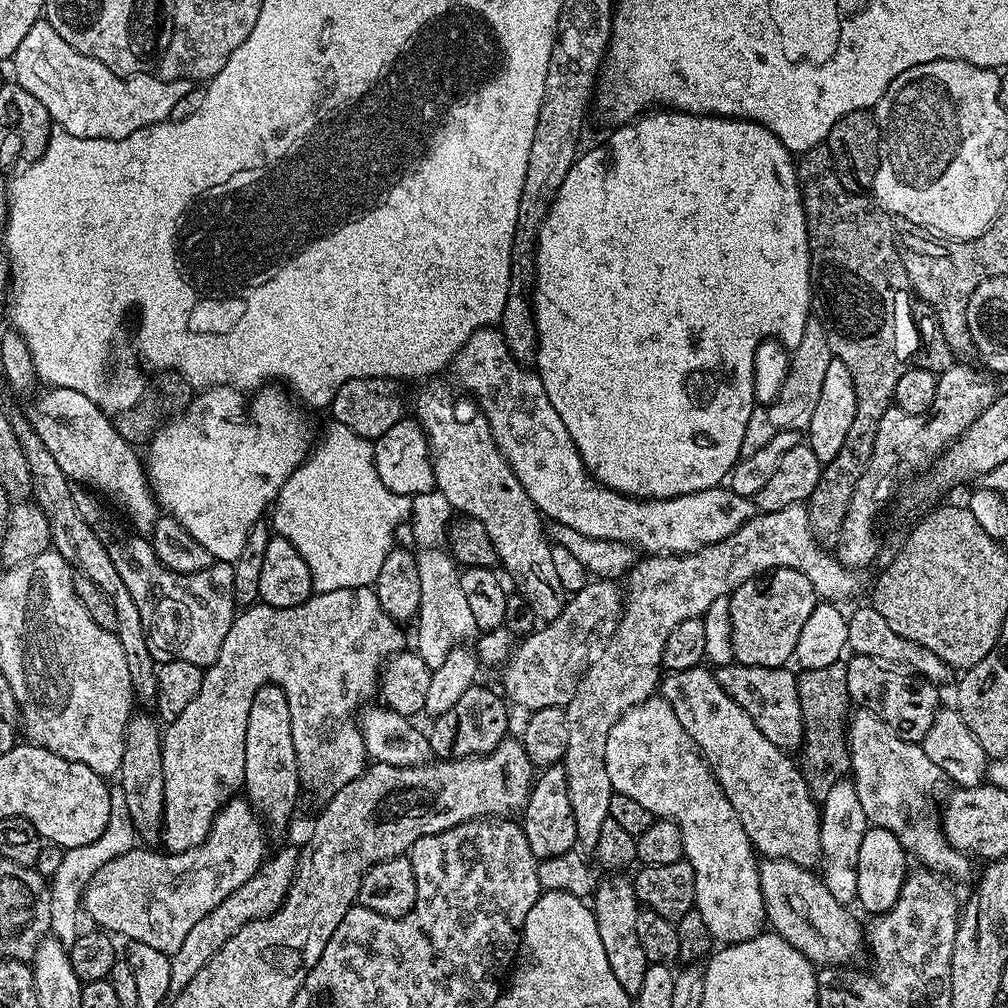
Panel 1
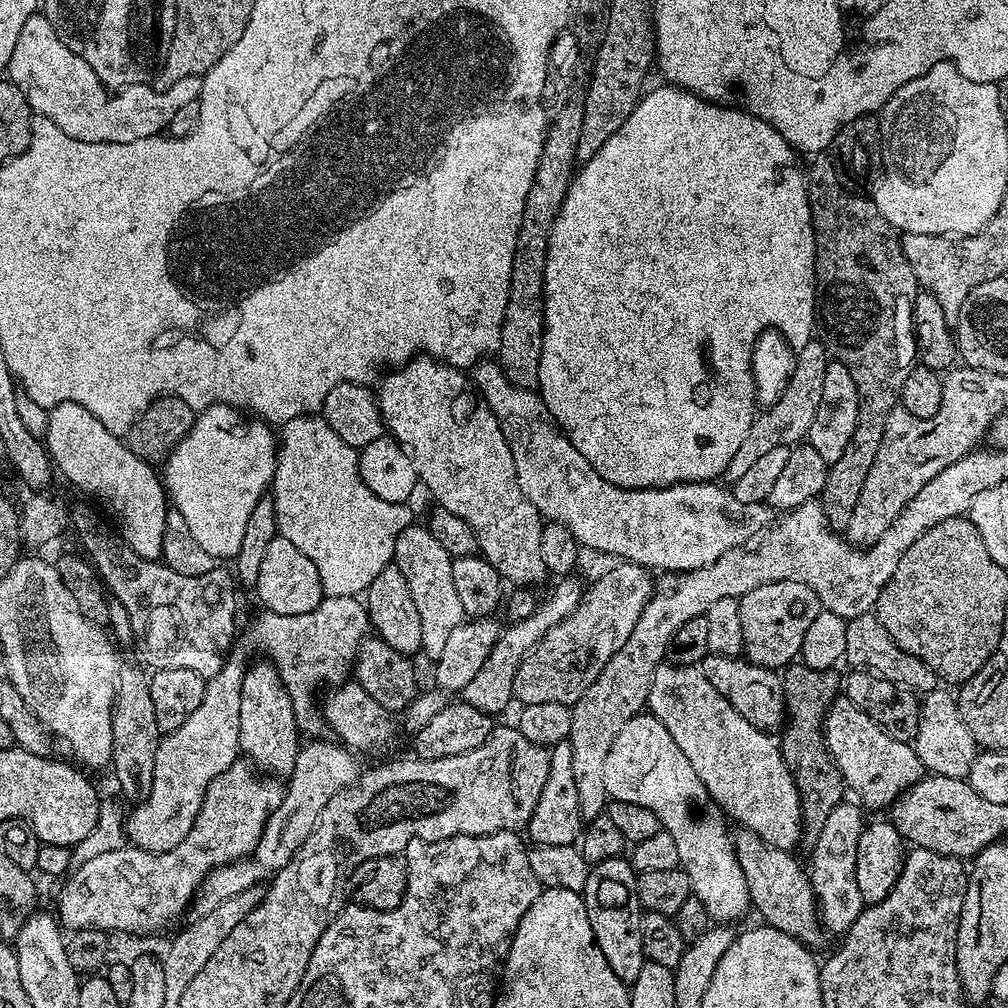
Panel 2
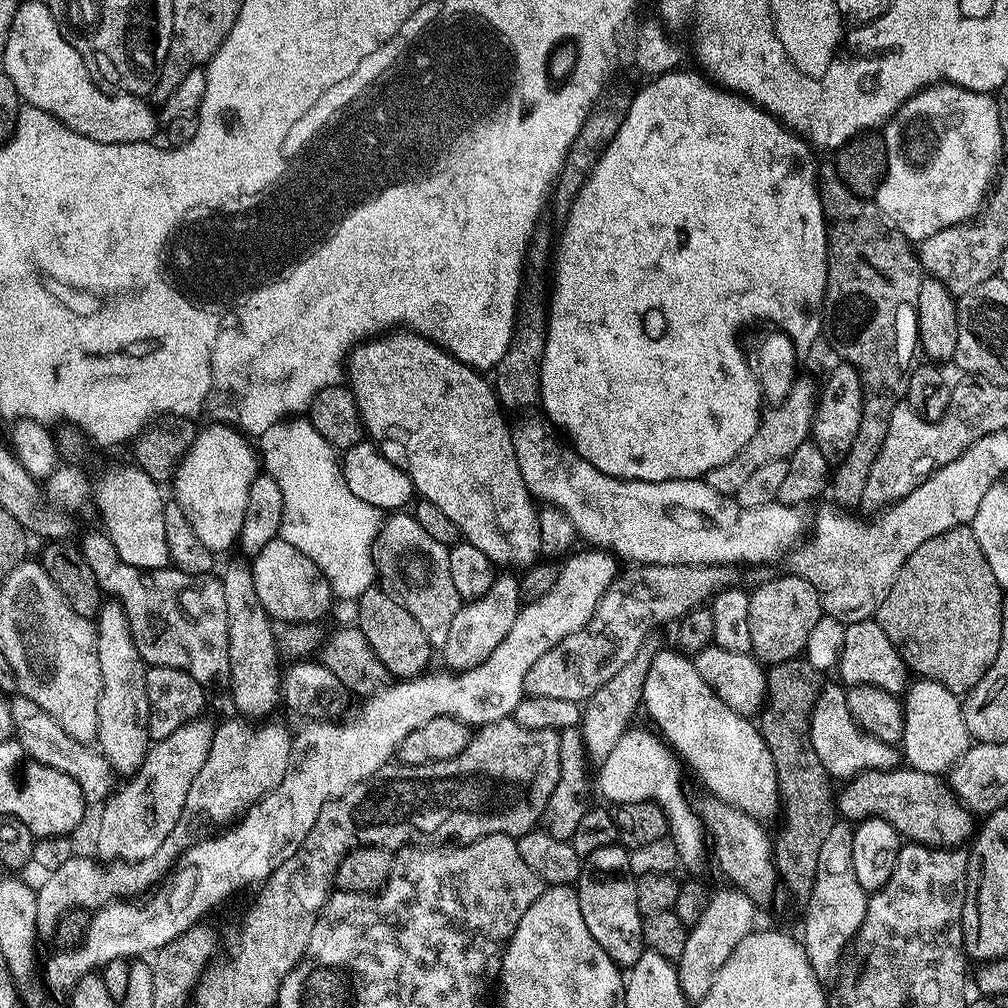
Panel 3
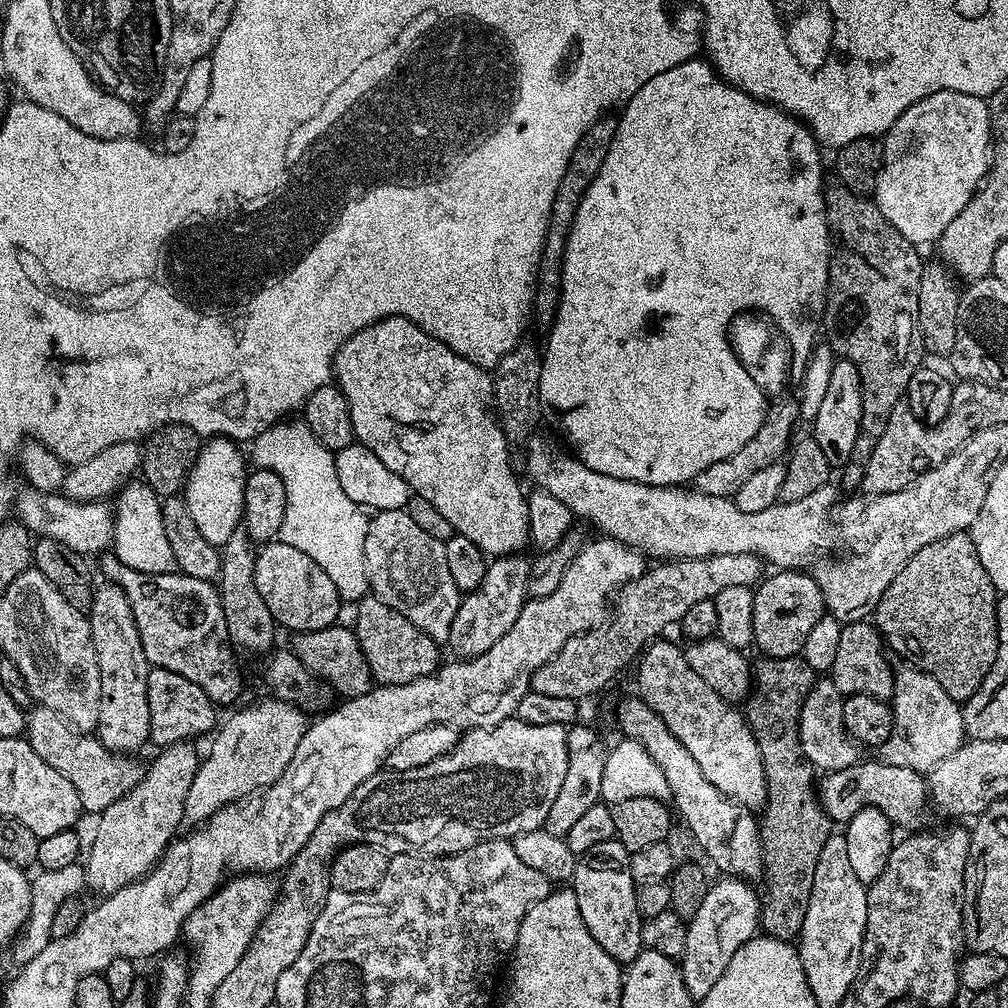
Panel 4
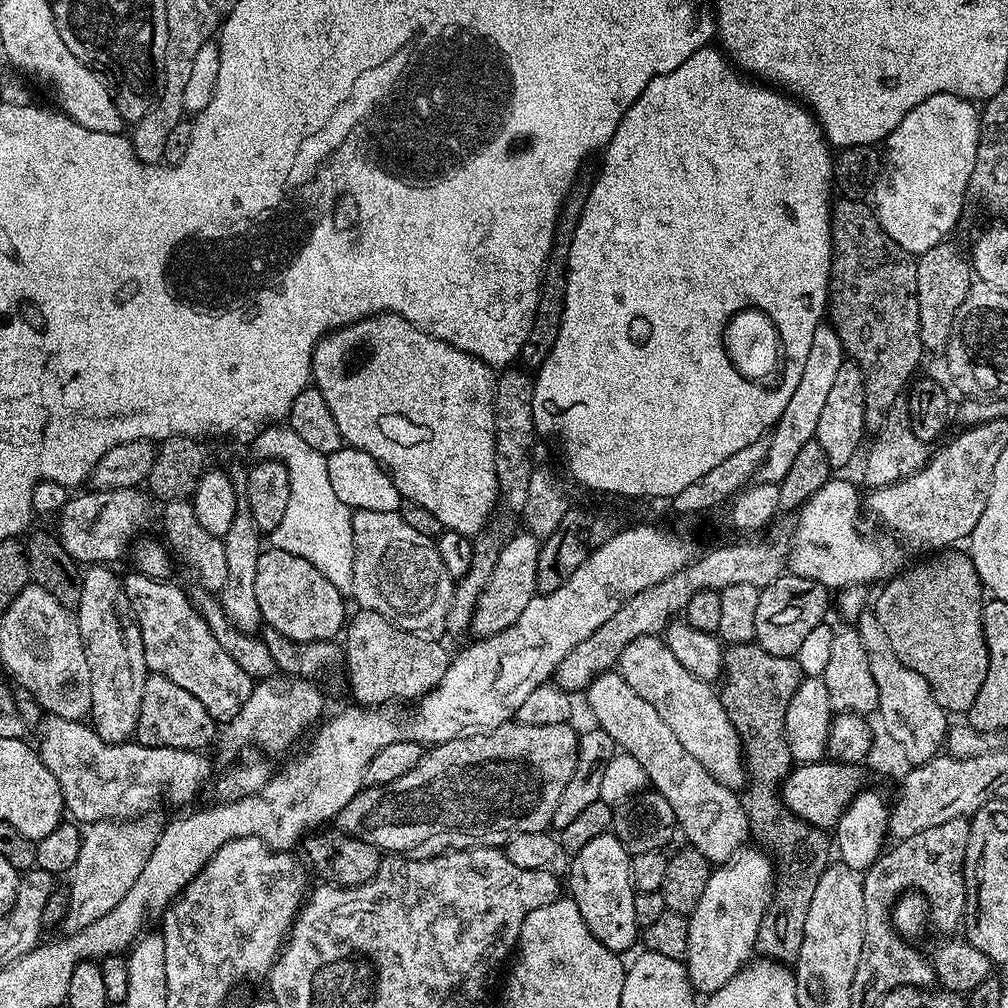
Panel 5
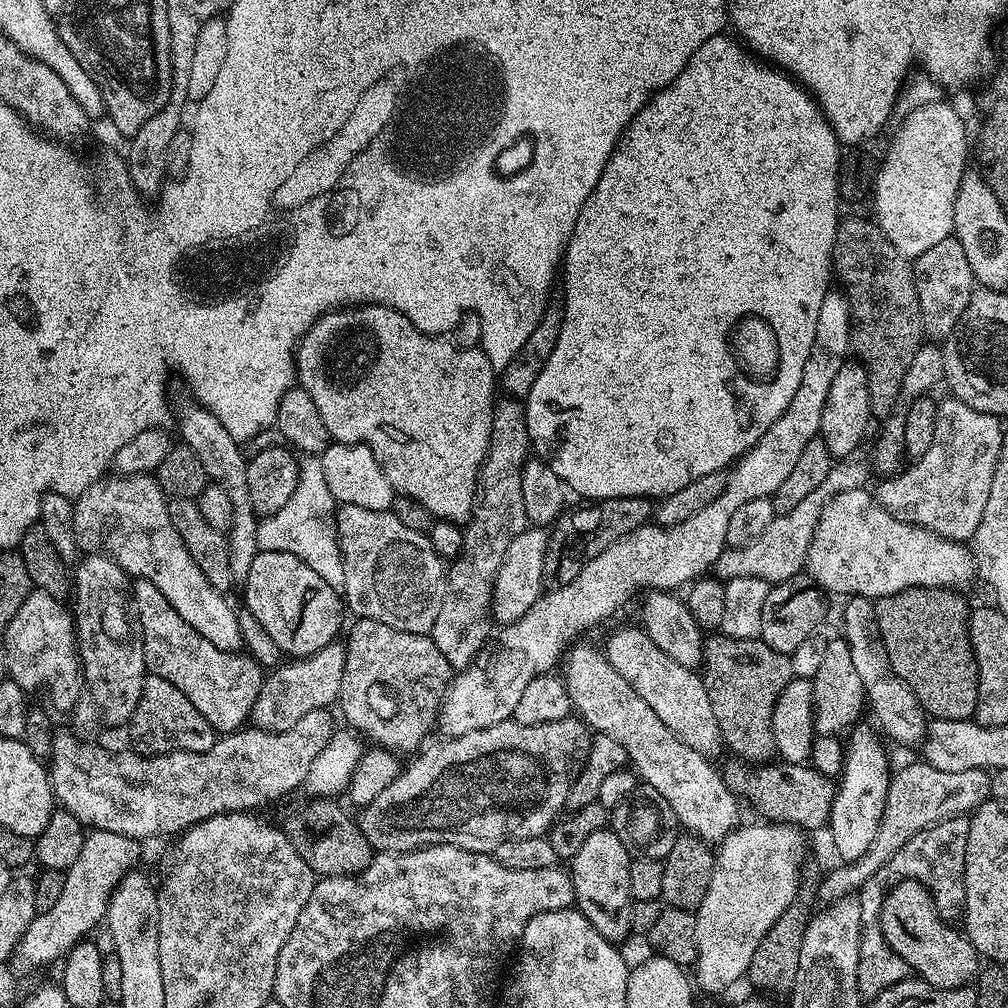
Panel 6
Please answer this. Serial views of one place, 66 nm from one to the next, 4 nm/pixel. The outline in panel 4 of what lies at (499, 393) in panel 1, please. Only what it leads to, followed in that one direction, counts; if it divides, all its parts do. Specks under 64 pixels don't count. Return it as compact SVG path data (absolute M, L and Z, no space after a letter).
M540 435L529 436L523 449L528 476L536 483L533 485L558 498L577 521L593 524L601 537L635 548L648 558L660 556L656 558L675 562L722 554L754 554L761 561L772 563L773 569L800 570L823 542L828 511L836 500L833 485L827 483L814 490L814 494L806 494L806 498L777 502L766 510L743 512L738 510L735 499L707 496L688 486L659 488L603 476L590 470L571 451L563 452L550 437Z

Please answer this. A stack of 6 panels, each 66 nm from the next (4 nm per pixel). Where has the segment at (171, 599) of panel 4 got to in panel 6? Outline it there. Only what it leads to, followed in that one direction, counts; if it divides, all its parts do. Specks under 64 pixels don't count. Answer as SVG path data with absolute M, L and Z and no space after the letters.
M136 580L131 585L132 602L136 610L136 617L140 619L140 629L144 635L144 666L151 675L166 678L170 686L178 686L186 698L190 698L194 710L210 722L210 726L217 734L238 732L249 723L254 702L258 702L258 694L264 685L265 669L251 658L243 660L240 652L218 650L214 642L206 642L198 630L194 630L182 618L178 618L178 610L162 598L162 594L149 580Z

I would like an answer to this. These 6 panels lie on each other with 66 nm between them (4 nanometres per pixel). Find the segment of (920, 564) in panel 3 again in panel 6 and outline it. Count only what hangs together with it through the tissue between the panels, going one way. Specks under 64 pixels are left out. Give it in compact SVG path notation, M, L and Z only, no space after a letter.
M907 588L875 601L876 621L899 680L905 680L929 717L971 720L978 702L980 671L968 633L970 604L951 588Z

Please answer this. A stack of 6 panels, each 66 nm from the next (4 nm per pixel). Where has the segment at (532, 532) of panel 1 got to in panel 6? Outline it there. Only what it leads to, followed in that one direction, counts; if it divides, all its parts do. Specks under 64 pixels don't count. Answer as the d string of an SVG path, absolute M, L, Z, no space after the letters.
M357 304L345 306L319 316L306 330L304 337L296 345L296 380L299 387L310 394L314 406L318 406L318 414L322 414L322 422L326 422L329 437L337 444L365 444L378 458L378 466L390 478L393 493L409 496L414 502L426 506L426 510L436 520L451 520L453 522L467 521L476 506L478 495L478 481L480 466L486 458L486 450L492 433L492 410L498 393L498 372L493 368L490 358L486 358L484 349L479 346L473 348L455 348L454 345L440 334L429 334L421 328L416 328L404 317L403 312L387 308L381 304Z

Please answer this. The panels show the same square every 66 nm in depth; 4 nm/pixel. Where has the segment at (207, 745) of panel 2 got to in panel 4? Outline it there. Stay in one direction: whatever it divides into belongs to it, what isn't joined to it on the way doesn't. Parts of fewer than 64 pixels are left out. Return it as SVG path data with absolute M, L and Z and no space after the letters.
M181 742L161 747L152 765L143 769L140 781L122 799L99 813L92 849L86 852L86 882L94 891L111 894L138 880L172 843L176 827L184 820L184 807L190 804L194 774L200 768L202 756L196 753L194 745Z

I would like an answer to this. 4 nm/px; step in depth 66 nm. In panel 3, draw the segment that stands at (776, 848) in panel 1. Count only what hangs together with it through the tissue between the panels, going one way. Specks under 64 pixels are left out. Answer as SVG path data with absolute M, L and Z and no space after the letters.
M657 651L653 655L650 670L646 672L643 711L648 711L649 718L657 724L655 727L659 735L687 767L689 764L696 771L697 778L720 799L721 805L742 810L761 822L769 822L775 816L777 819L782 808L780 787L774 770L774 758L770 758L770 750L759 727L749 717L730 710L730 706L726 706L726 702L722 702L722 698L718 698L706 682L702 682L702 674L698 674L695 663L689 657L679 651L671 651Z

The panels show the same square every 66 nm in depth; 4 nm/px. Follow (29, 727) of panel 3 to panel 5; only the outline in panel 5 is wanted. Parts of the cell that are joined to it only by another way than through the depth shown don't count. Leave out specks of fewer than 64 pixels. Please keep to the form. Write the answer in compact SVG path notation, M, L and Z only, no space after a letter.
M45 715L38 729L40 760L58 778L58 786L64 795L67 815L81 825L97 824L103 820L127 820L143 813L160 796L163 788L168 788L168 796L176 804L188 804L200 792L200 787L208 780L212 764L204 757L203 751L187 752L181 748L147 748L135 742L107 744L87 723Z

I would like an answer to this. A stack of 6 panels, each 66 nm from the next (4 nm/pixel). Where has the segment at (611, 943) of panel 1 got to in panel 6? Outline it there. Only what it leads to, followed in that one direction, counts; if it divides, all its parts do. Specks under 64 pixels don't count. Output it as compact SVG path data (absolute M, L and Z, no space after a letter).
M611 827L598 830L586 838L586 843L578 849L578 854L570 862L570 875L574 886L575 907L602 934L602 938L621 942L633 935L630 926L630 910L633 898L630 894L630 866L633 857L629 856L626 846L618 839Z

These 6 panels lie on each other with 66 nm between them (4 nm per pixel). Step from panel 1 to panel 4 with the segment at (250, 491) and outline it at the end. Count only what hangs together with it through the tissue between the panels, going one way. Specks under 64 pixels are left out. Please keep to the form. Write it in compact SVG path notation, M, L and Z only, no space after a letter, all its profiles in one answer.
M212 438L201 447L192 468L188 471L182 495L194 518L194 526L202 530L206 542L222 546L236 528L241 527L244 518L244 479L249 469L244 468L246 456L239 452L237 441L227 438Z

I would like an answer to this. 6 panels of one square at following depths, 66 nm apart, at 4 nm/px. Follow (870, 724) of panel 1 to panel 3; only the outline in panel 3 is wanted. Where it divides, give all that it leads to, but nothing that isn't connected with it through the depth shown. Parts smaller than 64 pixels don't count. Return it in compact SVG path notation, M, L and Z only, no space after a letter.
M825 683L821 687L816 704L812 708L810 742L814 754L818 754L818 762L826 766L829 776L840 782L847 782L861 772L892 770L898 764L898 752L893 745L870 735L856 723L856 719L850 714L845 685Z

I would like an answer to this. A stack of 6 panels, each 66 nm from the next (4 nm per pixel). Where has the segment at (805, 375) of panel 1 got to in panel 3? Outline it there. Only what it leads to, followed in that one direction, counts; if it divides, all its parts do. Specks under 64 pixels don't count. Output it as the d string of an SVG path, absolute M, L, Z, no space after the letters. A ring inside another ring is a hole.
M805 374L797 375L796 381L790 386L788 396L779 404L769 407L761 415L758 430L754 430L754 438L738 450L738 454L730 462L710 470L707 474L708 487L718 490L718 494L735 497L736 491L758 470L758 466L766 466L766 462L787 460L812 435L812 419L816 413L818 399L818 384ZM769 411L769 412L768 412Z

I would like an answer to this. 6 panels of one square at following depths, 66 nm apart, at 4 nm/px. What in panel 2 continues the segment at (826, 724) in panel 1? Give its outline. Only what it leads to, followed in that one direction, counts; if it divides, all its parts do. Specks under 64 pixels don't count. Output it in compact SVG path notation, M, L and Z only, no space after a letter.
M793 662L782 672L786 727L779 733L778 743L800 795L802 840L808 846L818 842L818 834L822 834L822 826L826 826L830 810L834 810L834 806L845 799L846 793L842 774L824 744L824 719L842 692L841 677L836 677L836 674L830 668L814 670L803 662Z

